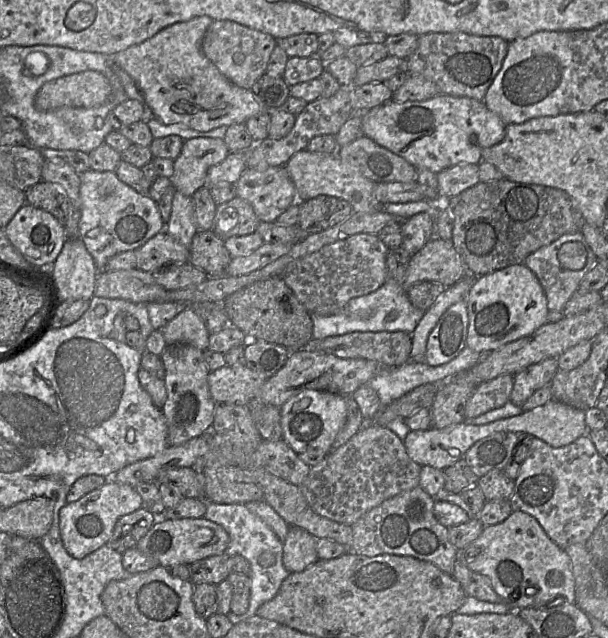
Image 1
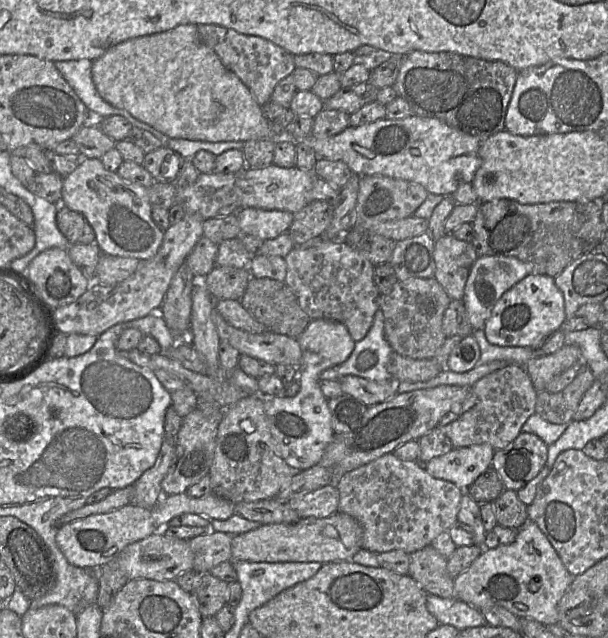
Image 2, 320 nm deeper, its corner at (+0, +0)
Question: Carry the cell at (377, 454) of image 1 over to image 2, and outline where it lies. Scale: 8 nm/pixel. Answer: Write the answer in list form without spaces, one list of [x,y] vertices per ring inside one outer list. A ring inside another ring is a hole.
[[[394,453],[381,457],[345,473],[336,483],[339,491],[338,512],[354,517],[363,528],[362,549],[375,553],[404,550],[408,553],[430,546],[441,533],[458,521],[464,491],[454,483],[431,476],[418,461],[401,460]]]

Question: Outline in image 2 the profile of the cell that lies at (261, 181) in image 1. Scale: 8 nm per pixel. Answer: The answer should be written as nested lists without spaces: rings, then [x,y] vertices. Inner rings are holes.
[[[241,208],[237,212],[241,234],[256,236],[263,241],[288,232],[294,214],[282,210]]]

